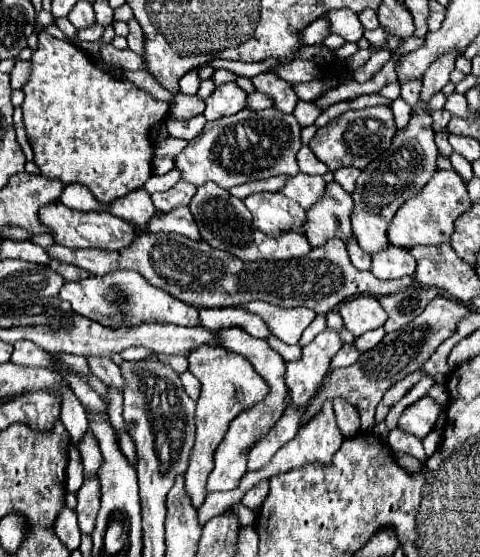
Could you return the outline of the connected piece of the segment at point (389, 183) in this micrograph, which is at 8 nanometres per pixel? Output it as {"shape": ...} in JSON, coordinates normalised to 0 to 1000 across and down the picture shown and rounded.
{"shape":[[[931,95],[923,99],[915,110],[898,113],[898,120],[885,127],[881,135],[881,156],[877,156],[877,171],[873,171],[873,189],[865,189],[865,196],[856,199],[856,214],[848,221],[844,232],[831,232],[815,253],[815,264],[806,271],[798,271],[785,285],[777,285],[748,314],[744,329],[740,329],[740,375],[735,375],[735,422],[744,429],[744,436],[752,440],[756,451],[765,454],[781,454],[794,451],[798,443],[813,438],[806,429],[806,408],[823,386],[823,379],[848,361],[856,357],[865,346],[873,346],[873,339],[881,339],[881,332],[902,318],[902,311],[910,307],[910,264],[906,264],[906,239],[898,232],[898,206],[894,206],[894,178],[915,167],[931,149],[935,149],[935,131],[944,127],[944,113],[948,113],[952,99],[948,95]]]}

